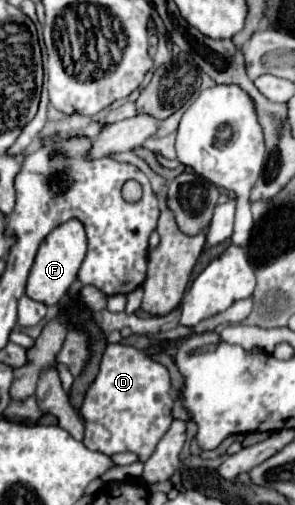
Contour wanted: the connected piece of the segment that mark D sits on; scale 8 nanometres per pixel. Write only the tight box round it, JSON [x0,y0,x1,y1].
[80,343,174,461]

